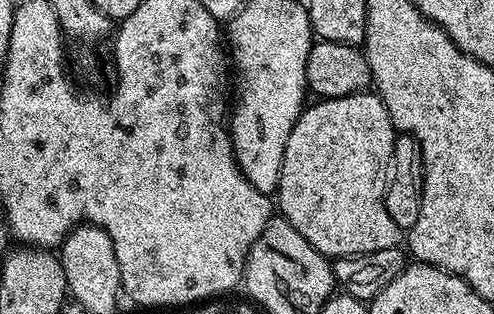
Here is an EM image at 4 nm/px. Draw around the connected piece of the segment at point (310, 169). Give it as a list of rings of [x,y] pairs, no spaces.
[[[374,91],[319,99],[314,103],[316,105],[308,104],[304,108],[293,131],[289,131],[289,143],[285,143],[285,159],[281,163],[277,190],[278,212],[328,259],[385,251],[385,247],[398,246],[404,240],[404,230],[389,217],[383,202],[397,136],[385,103]]]

